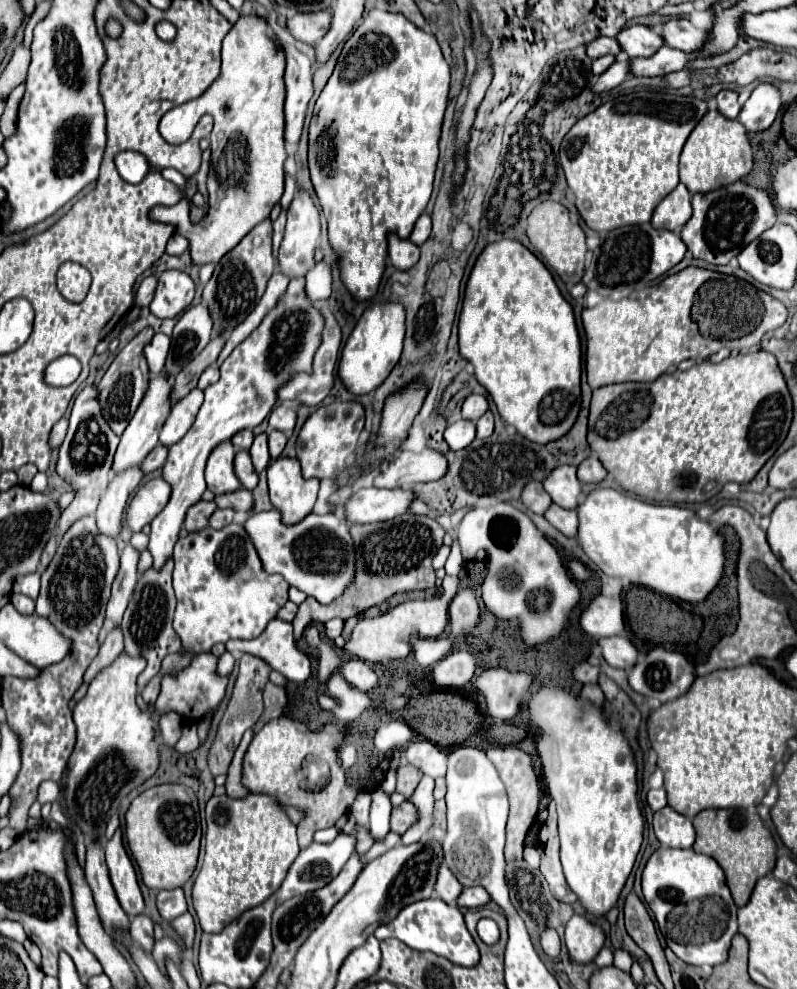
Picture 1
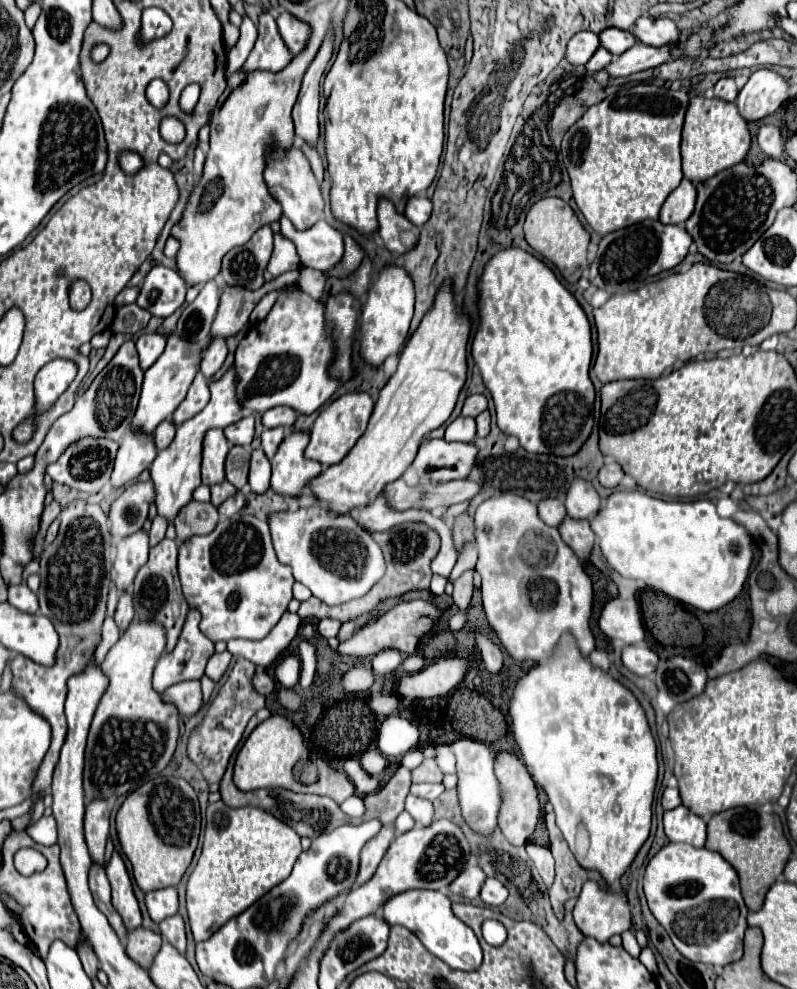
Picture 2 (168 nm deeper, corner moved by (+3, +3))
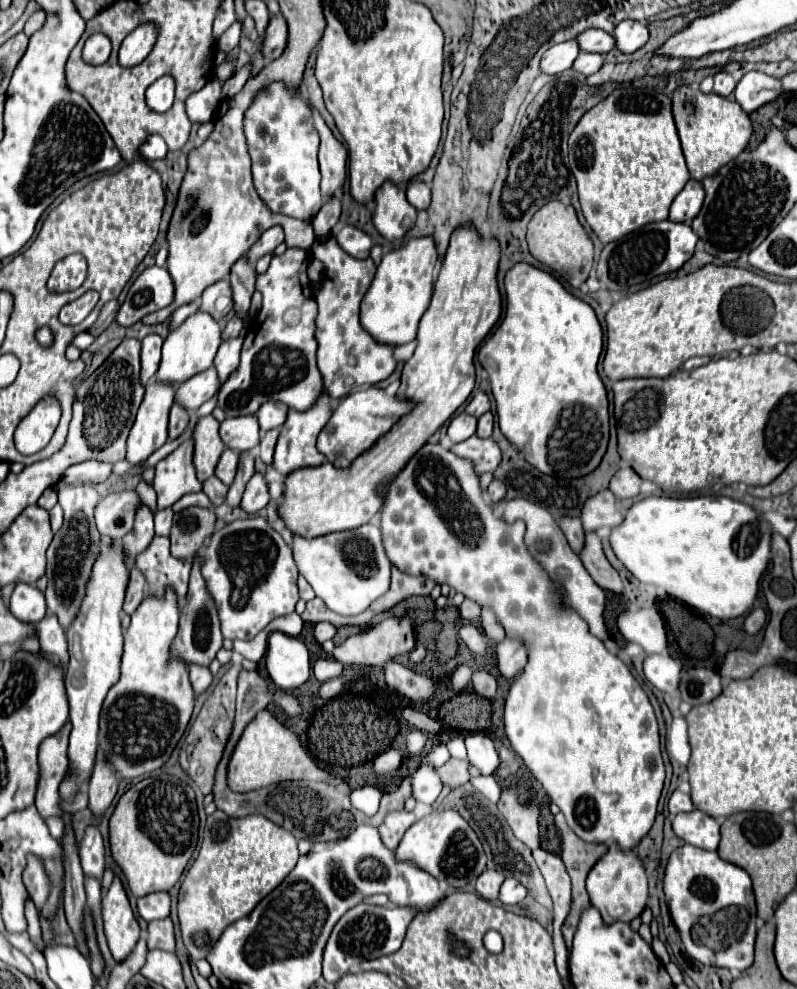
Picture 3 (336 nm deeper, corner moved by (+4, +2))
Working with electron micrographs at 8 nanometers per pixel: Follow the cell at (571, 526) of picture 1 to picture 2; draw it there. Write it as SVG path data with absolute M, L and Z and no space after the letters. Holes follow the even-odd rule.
M566 516L558 526L558 532L580 560L588 560L588 554L594 546L594 532L590 532L588 520L574 520Z

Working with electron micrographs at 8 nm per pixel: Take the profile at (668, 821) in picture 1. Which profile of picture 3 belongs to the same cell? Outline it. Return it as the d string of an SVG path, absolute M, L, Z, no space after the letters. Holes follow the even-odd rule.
M693 811L693 813L679 813L673 819L673 831L685 839L689 845L701 847L701 849L709 849L715 851L719 847L721 841L721 833L719 833L719 823L701 811Z

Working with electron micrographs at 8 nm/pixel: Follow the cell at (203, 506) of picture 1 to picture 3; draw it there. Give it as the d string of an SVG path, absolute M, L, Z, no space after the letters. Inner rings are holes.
M187 507L177 511L171 527L171 553L179 559L193 559L195 553L205 545L207 537L213 535L215 513L203 507Z

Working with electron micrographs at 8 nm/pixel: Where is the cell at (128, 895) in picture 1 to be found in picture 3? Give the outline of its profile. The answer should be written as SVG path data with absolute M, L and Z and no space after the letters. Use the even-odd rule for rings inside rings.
M113 879L109 893L101 901L103 931L109 951L117 963L125 961L139 941L139 923L131 911L127 893L119 879Z

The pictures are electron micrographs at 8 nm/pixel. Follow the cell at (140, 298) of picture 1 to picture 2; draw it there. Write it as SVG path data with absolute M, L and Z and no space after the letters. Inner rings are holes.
M134 286L134 288L124 288L124 290L116 296L116 306L120 308L120 306L124 306L124 304L132 304L132 302L136 302L138 292L140 292L138 286Z

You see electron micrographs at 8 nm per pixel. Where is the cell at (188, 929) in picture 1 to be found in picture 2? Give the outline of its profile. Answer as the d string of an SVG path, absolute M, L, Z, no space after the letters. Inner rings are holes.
M180 914L166 918L160 922L160 934L178 948L178 952L186 952L186 928Z

